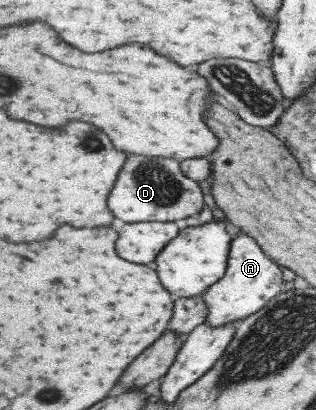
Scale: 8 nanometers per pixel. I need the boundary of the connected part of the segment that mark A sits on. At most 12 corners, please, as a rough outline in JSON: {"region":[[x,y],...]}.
{"region":[[234,235],[227,274],[203,294],[224,326],[280,294],[282,273],[254,236]]}

